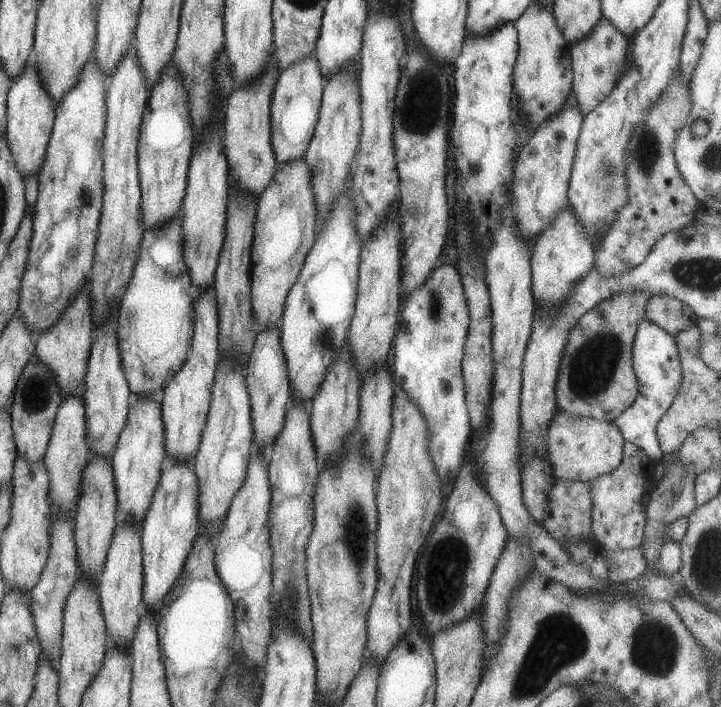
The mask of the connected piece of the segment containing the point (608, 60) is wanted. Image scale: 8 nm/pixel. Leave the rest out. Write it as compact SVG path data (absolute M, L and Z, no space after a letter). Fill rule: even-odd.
M602 16L584 39L570 44L569 52L572 70L571 96L569 99L576 102L578 110L584 117L608 95L608 92L611 92L622 75L626 66L628 42L626 36L613 28L613 25Z

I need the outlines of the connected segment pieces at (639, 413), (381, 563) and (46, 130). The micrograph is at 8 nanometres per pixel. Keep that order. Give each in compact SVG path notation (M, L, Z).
M644 318L636 328L631 352L630 360L636 378L637 396L612 422L615 423L624 440L637 445L637 448L641 448L657 464L662 457L662 452L656 437L656 424L671 406L682 377L676 340L667 331L659 328L659 325Z
M395 386L391 409L391 432L382 458L381 466L375 480L375 504L377 509L376 536L376 589L366 612L366 643L364 650L377 663L383 663L388 652L405 636L412 626L411 604L409 604L409 590L411 590L411 576L415 558L426 541L429 528L433 525L435 514L441 502L441 480L434 471L433 461L430 459L426 442L426 424L414 402L399 387Z
M25 65L11 80L6 96L6 127L4 137L14 167L22 177L31 177L40 171L55 116L55 104L41 86L35 65Z

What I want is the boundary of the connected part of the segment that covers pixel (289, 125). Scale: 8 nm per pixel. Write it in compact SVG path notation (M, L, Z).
M309 55L277 74L270 96L270 143L279 165L301 159L312 137L325 80L315 57Z

